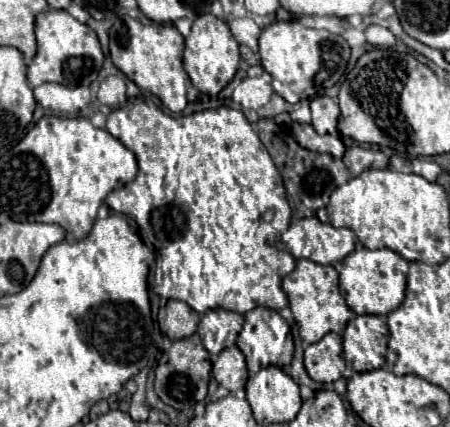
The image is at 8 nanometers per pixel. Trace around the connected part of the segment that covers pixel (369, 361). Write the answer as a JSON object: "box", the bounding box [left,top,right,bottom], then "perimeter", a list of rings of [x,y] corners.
{"box":[343,316,389,372],"perimeter":[[[357,316],[343,332],[343,358],[355,372],[377,370],[385,364],[389,328],[385,316]]]}

